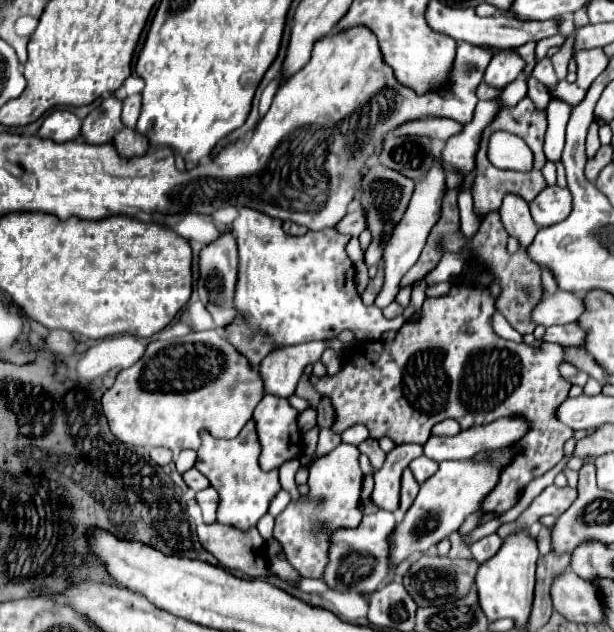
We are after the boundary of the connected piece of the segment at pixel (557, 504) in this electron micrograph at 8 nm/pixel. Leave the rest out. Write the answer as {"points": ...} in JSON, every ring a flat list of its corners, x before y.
{"points":[[554,485,546,487,534,501,532,505,516,519,508,524,503,524,497,530,497,534,503,540,510,534,520,530,528,529,538,521,542,515,560,515,576,500,578,496,577,489,569,486,564,489,558,489]]}

